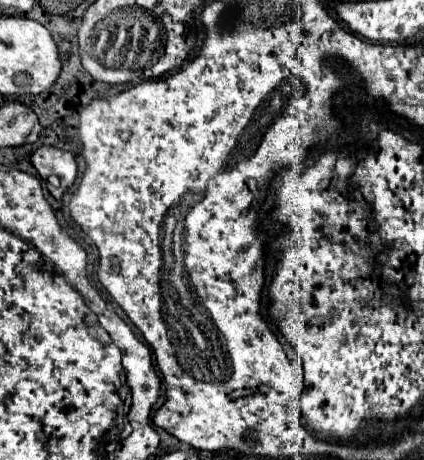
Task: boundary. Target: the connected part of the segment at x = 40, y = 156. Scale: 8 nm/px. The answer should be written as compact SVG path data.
M42 146L32 154L32 164L38 170L38 174L42 176L42 180L46 180L48 192L60 200L64 196L64 192L74 184L78 168L76 168L76 160L70 152L66 150L58 150L58 148L48 148Z

